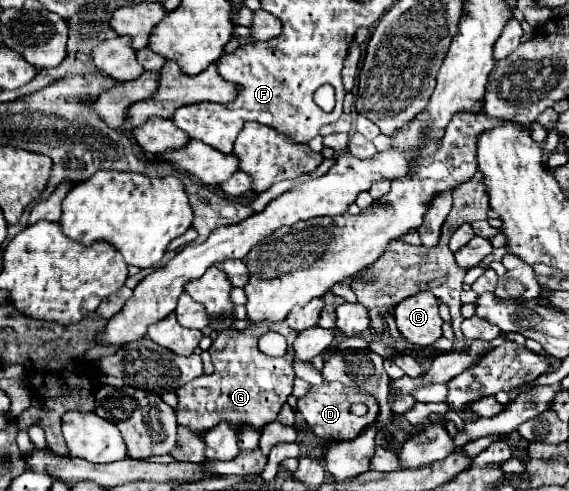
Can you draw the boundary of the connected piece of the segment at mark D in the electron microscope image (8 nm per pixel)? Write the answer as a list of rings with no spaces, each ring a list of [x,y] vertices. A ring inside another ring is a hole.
[[[325,383],[319,387],[311,387],[309,393],[301,399],[297,399],[297,409],[301,411],[303,419],[307,421],[307,425],[321,437],[321,439],[353,439],[361,429],[365,429],[365,425],[373,425],[377,415],[379,415],[379,405],[373,397],[359,393],[353,387],[345,387],[341,383]],[[357,405],[363,405],[365,409],[361,413],[355,411]]]

